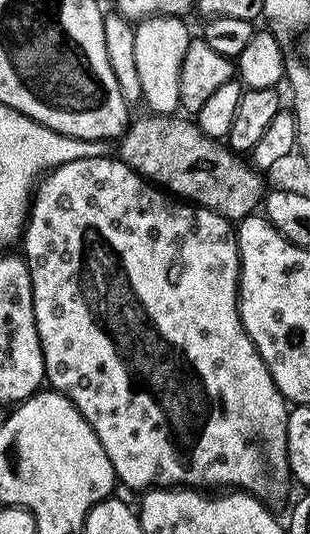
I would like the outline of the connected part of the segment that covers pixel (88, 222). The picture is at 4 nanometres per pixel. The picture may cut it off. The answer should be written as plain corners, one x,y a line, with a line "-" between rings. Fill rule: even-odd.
117,156
109,157
85,157
76,159
72,163
64,163
60,167
50,170
37,182
36,188
32,193
32,200
28,206
28,216
26,228
20,238
21,252
26,259
26,266
30,269
32,279
32,299
34,300
34,310
36,311
36,331
40,335
40,347
44,355
44,367
46,368
45,384
53,392
62,393
74,404
88,419
92,431
96,431
96,439
100,439
100,447
108,451
108,459
114,468
115,478
122,481
130,489
145,491
151,487
210,487
206,485
222,485
218,487
237,487
239,490
255,495
263,495
274,485
274,477
270,473
278,473
281,469
287,468
286,459
286,440
288,439
288,419
290,409
286,397
276,387
264,359
258,354
258,349
252,343
248,331
244,331
244,323
238,314
238,238
235,226
226,217
222,217
216,211
205,209
202,205
196,205
188,201
181,200
169,193
165,189
149,182
141,177
132,167
128,167

